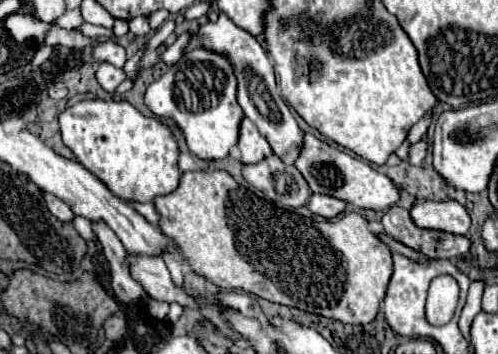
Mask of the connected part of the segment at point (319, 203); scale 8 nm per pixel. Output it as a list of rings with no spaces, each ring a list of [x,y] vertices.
[[[311,194],[309,202],[307,202],[307,208],[309,208],[313,214],[317,214],[317,216],[333,218],[333,216],[337,216],[339,212],[345,210],[345,202],[339,200],[339,198],[327,196],[327,194]]]

